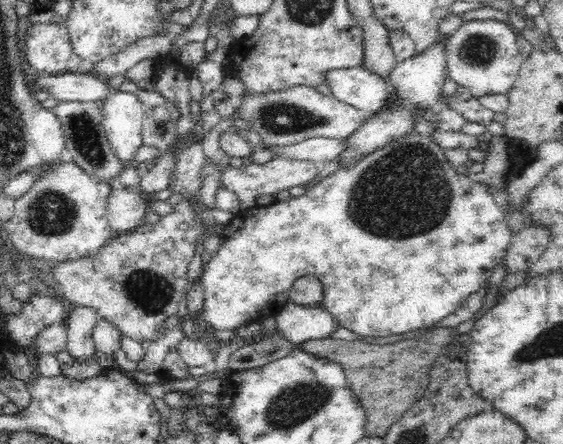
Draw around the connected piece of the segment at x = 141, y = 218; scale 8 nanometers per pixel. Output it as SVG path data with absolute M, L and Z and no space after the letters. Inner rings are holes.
M112 189L108 196L106 218L114 235L132 232L146 223L145 212L149 203L135 189Z

